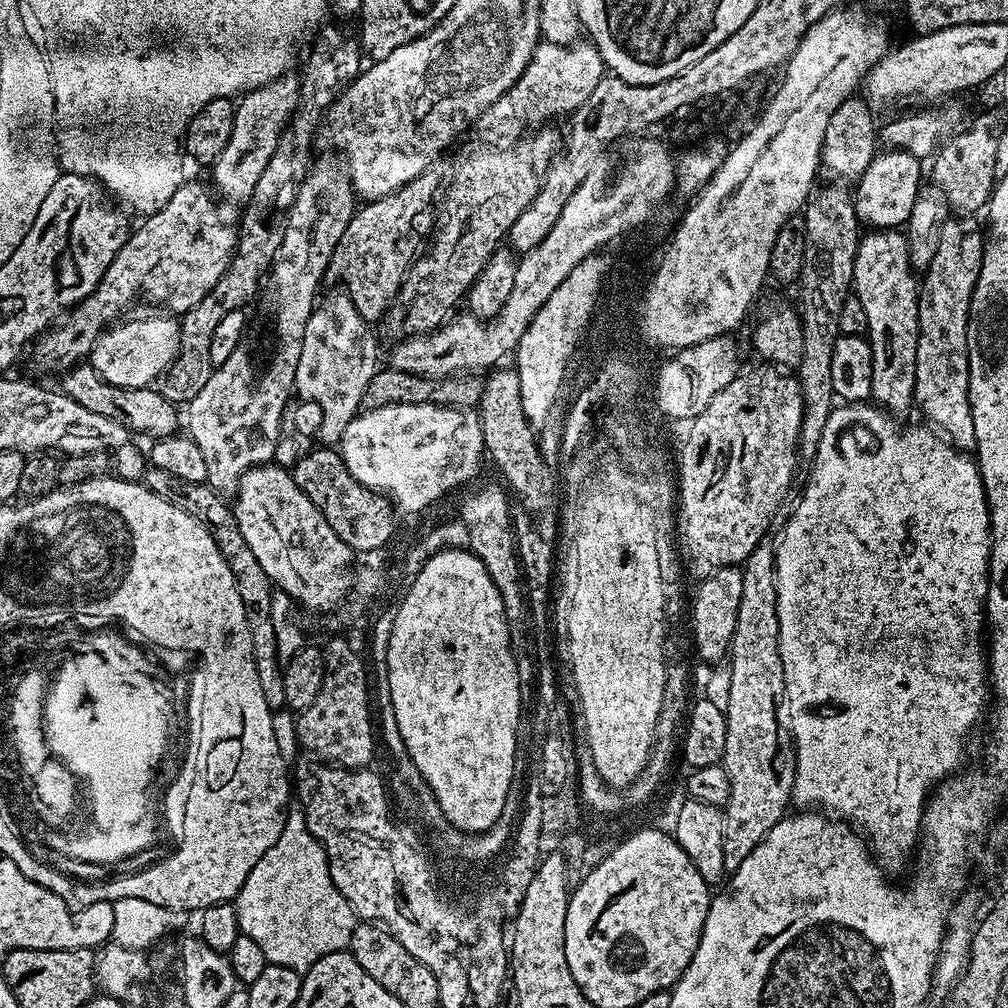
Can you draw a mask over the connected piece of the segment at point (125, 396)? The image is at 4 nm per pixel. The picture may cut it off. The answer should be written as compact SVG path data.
M86 362L67 370L61 380L60 390L64 395L73 398L80 406L85 406L86 410L112 418L131 433L138 432L151 439L160 439L175 435L179 431L177 405L161 395L159 389L110 384L100 379L95 369Z

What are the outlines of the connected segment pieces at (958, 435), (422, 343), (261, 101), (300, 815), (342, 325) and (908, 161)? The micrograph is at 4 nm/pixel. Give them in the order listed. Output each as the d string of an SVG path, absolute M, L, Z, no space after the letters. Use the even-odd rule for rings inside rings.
M949 218L942 226L942 239L938 241L938 254L923 273L918 288L918 362L916 363L915 407L928 416L927 423L937 433L943 434L948 443L960 451L971 453L976 447L974 438L974 418L970 414L970 394L968 393L968 311L972 301L972 291L978 282L978 274L984 257L985 233L972 218Z
M593 170L586 176L586 182L574 192L574 198L566 202L566 210L562 210L562 218L558 218L554 230L542 238L539 246L519 257L514 274L514 290L495 319L485 322L471 314L457 315L434 332L401 339L397 343L400 345L392 352L391 367L425 378L452 378L457 374L479 373L476 372L479 368L489 369L497 365L496 362L507 352L508 355L515 353L522 334L526 334L526 326L530 326L534 314L538 314L546 298L550 298L558 286L562 286L566 274L570 274L578 262L597 251L596 240L600 240L604 232L592 232L592 201L602 199L605 195L604 176L600 170Z
M289 74L239 97L235 105L234 130L230 130L226 150L222 150L222 154L210 168L215 195L225 205L228 203L230 207L239 209L248 203L250 194L254 194L254 186L258 186L258 178L262 178L266 162L270 162L270 158L274 158L274 150L278 150L280 136L288 125L292 111L296 109L299 93L299 79Z
M296 806L289 807L282 834L278 834L278 842L274 842L274 846L270 846L270 850L266 850L266 854L258 858L258 866L250 870L250 878L246 878L234 903L241 933L258 942L267 963L286 966L301 974L314 966L318 958L345 951L358 923L356 911L350 906L350 902L346 902L346 898L330 878L323 846L316 841L314 834L308 829L303 811Z
M337 290L333 296L328 296L319 301L312 311L312 316L306 325L305 342L302 346L301 358L298 360L295 395L309 400L320 407L320 436L325 445L339 445L346 426L361 411L360 403L362 394L366 394L366 386L370 378L378 371L376 364L376 336L371 332L369 321L363 320L356 312L354 302L348 293Z
M884 150L876 154L869 168L854 184L856 218L861 225L872 230L896 230L907 225L910 210L914 210L914 198L922 187L920 168L921 161L916 160L909 152Z

